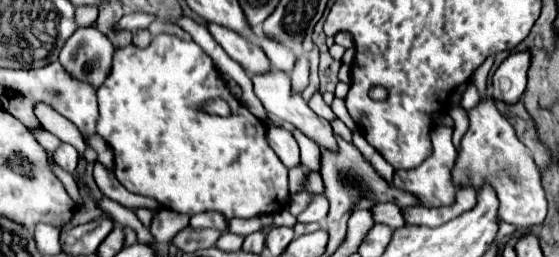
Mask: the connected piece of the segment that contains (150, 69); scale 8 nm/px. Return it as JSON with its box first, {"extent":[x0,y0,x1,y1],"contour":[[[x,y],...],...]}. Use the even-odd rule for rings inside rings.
{"extent":[96,34,290,220],"contour":[[[160,34],[160,36],[152,38],[150,46],[146,46],[146,48],[138,48],[134,44],[118,48],[114,52],[114,62],[112,62],[110,74],[104,80],[104,84],[98,88],[98,104],[100,104],[100,118],[96,124],[96,132],[110,144],[110,148],[114,152],[114,164],[116,164],[114,174],[126,190],[140,194],[140,196],[154,198],[162,208],[170,208],[170,210],[176,210],[176,212],[182,212],[188,216],[194,216],[200,212],[220,212],[226,216],[226,220],[232,220],[232,218],[252,218],[252,216],[260,216],[260,214],[274,214],[280,208],[286,208],[288,196],[290,196],[290,192],[288,192],[288,170],[280,162],[280,158],[276,158],[276,152],[268,146],[266,124],[262,120],[258,120],[238,98],[232,96],[232,92],[228,90],[226,82],[222,80],[218,68],[214,66],[212,58],[196,42],[184,42],[176,36],[170,38],[170,34]],[[216,96],[224,98],[230,104],[230,108],[232,108],[230,116],[222,118],[222,116],[210,116],[210,114],[200,112],[200,106],[206,100],[216,98]]]}

